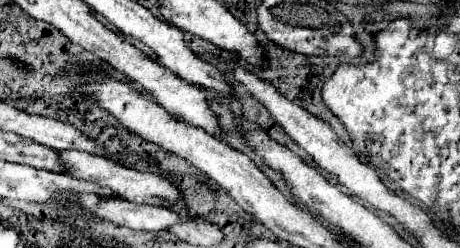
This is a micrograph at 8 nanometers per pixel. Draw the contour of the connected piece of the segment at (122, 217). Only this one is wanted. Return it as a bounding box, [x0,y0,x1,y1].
[80,195,182,231]

